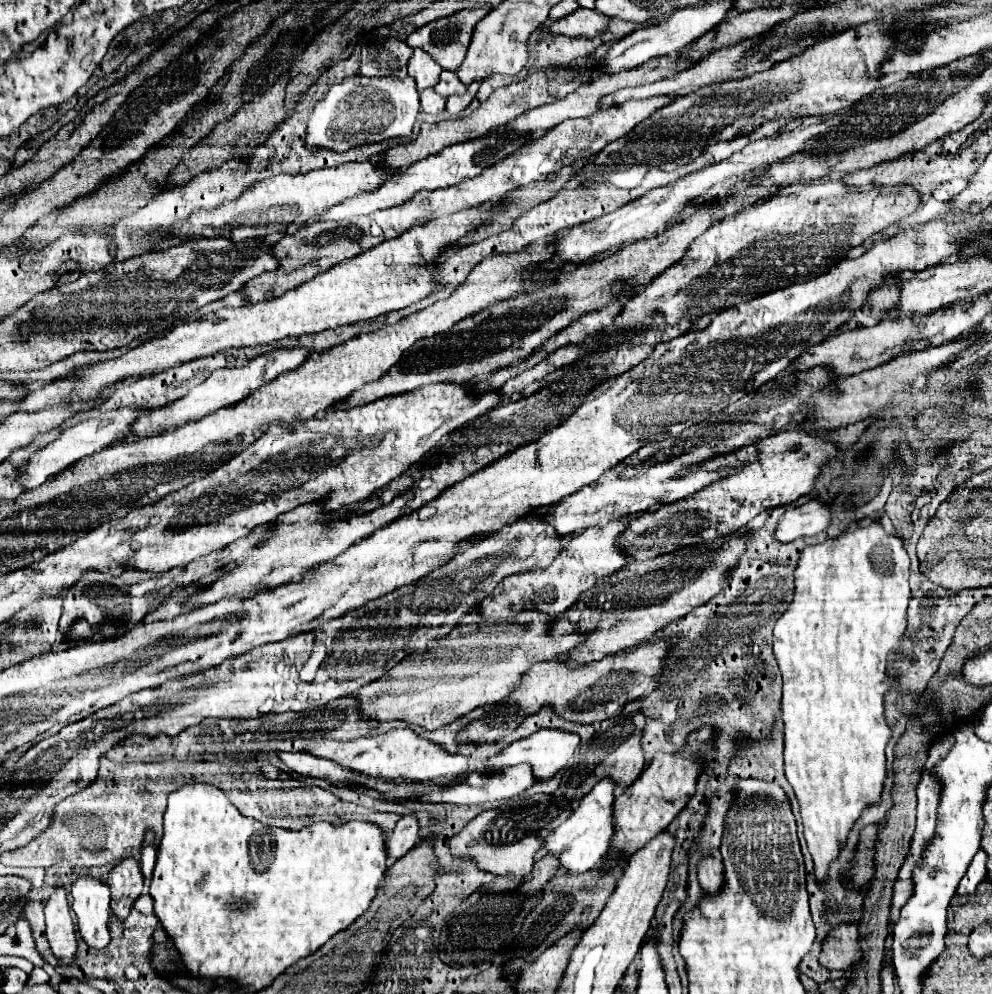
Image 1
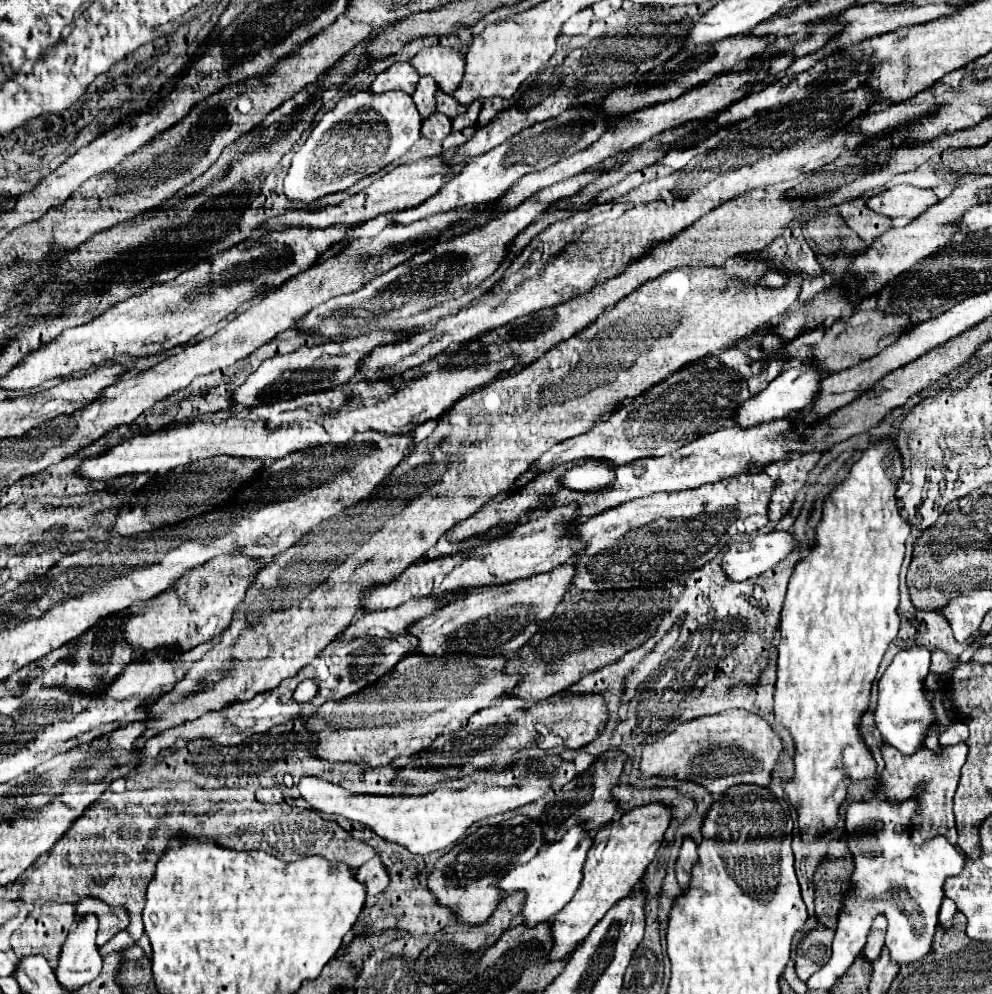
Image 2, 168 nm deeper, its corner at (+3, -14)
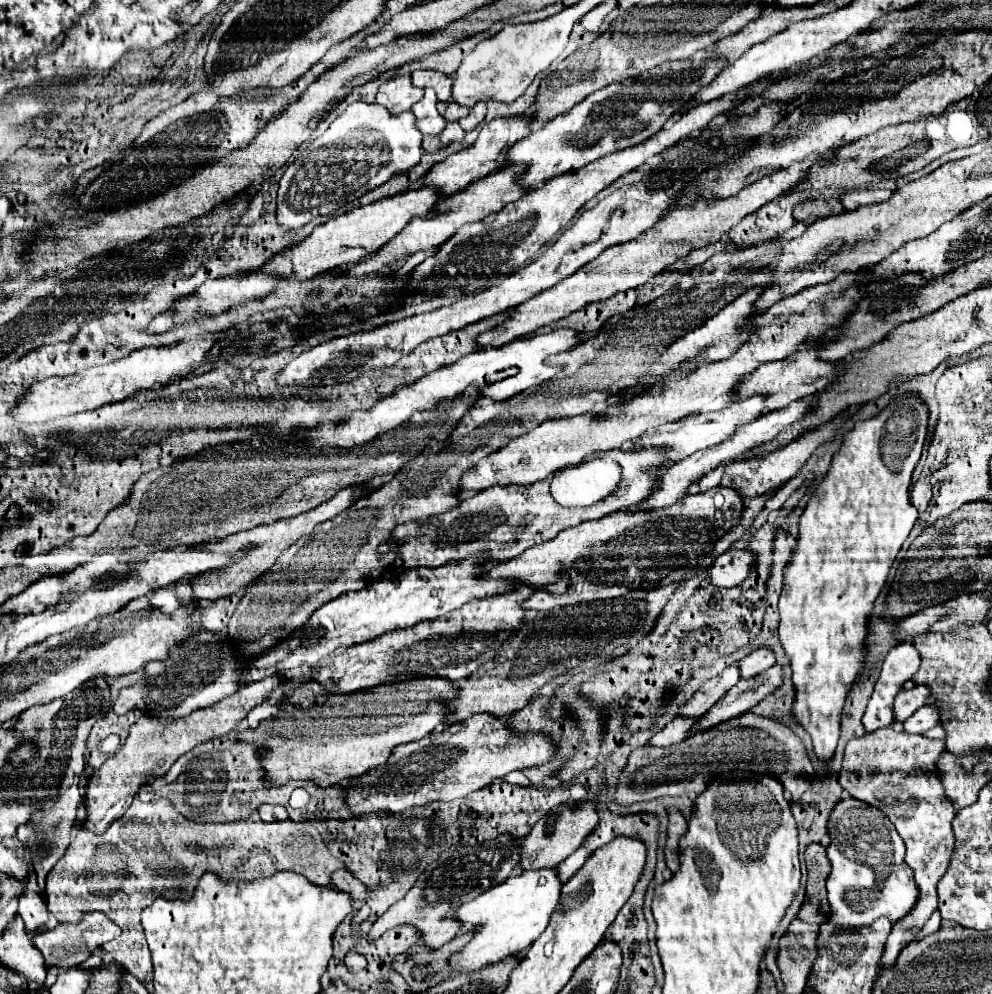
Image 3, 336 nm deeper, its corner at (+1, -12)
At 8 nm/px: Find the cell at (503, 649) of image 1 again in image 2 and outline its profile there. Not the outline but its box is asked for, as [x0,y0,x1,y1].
[304,654,520,768]

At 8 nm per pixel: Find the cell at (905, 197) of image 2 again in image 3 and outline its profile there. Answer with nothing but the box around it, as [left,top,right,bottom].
[840,188,892,210]

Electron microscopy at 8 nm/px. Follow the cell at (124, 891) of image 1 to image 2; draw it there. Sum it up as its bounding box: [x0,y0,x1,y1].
[74,898,130,946]

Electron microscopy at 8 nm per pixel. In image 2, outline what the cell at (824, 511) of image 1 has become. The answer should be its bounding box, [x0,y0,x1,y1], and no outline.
[722,532,796,582]

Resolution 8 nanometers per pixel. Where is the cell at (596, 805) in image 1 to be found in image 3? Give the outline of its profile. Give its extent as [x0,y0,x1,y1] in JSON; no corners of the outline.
[452,868,562,974]

